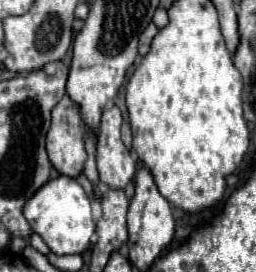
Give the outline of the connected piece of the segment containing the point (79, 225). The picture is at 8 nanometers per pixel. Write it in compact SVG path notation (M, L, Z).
M64 175L50 179L36 191L28 205L24 205L24 217L28 219L32 231L38 233L56 255L84 255L90 249L92 237L96 233L90 197L76 179Z

